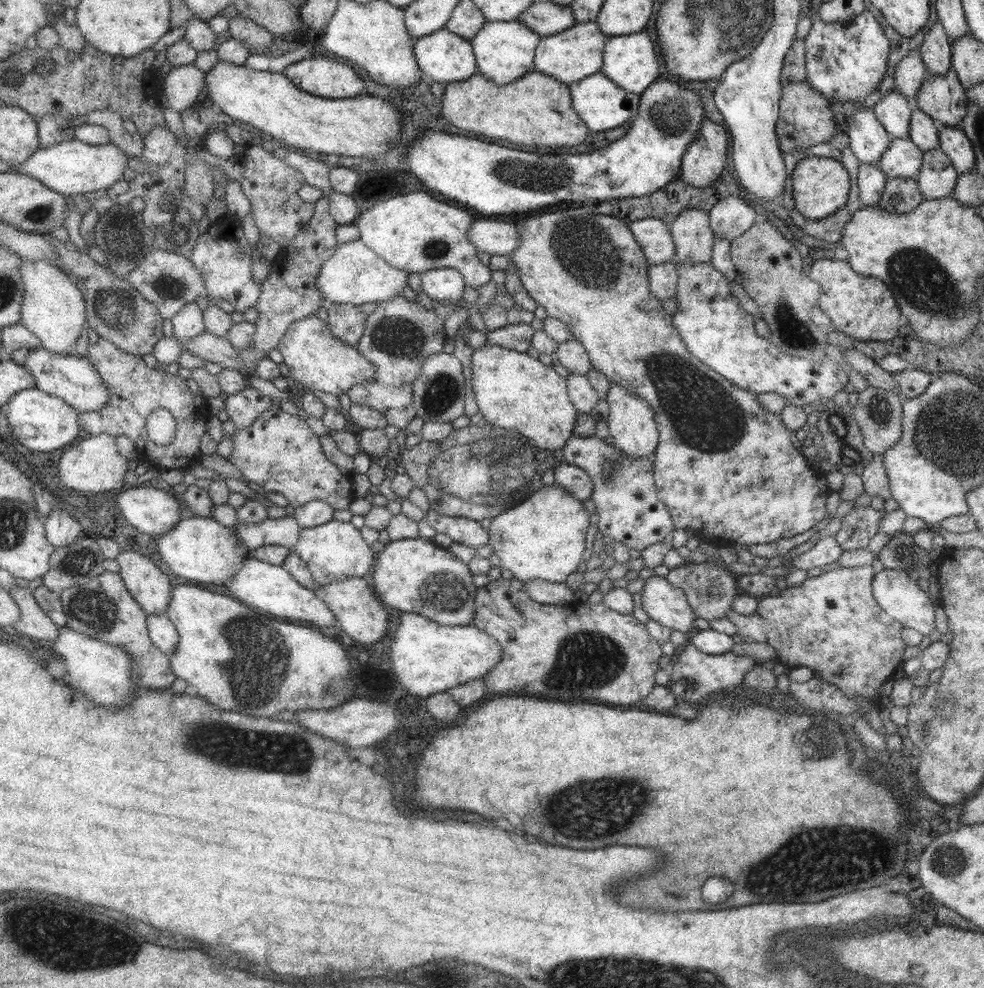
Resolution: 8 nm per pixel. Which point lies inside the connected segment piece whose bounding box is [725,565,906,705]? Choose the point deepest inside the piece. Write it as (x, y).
(831, 624)

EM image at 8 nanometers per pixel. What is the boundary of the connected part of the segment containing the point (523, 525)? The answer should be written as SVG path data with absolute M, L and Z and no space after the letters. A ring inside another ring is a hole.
M558 484L542 485L513 508L494 515L486 528L488 544L499 558L499 567L509 570L513 578L521 582L540 578L563 583L569 574L579 569L581 554L589 544L585 539L589 515L582 502L565 493Z

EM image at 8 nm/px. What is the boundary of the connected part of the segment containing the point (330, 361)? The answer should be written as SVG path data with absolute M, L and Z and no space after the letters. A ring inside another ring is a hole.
M311 315L289 323L276 348L283 357L292 382L311 391L321 390L339 397L355 384L373 381L375 374L374 367L361 358L355 347L341 341L331 334L326 322Z

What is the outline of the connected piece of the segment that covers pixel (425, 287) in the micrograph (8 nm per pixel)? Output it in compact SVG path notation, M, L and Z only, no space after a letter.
M433 268L418 275L423 293L431 300L446 304L461 302L465 284L461 274L454 268Z

